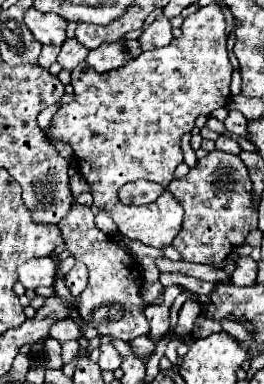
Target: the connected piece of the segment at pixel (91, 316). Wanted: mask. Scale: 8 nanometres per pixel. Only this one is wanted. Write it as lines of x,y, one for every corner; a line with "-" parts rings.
74,204
74,210
70,210
58,228
70,254
84,262
90,272
86,292
78,296
78,312
82,320
92,324
100,336
112,336
124,342
132,342
138,336
150,334
150,324
144,316
144,300
140,296
142,276
138,262
126,250
122,250
112,236
96,228
94,212
88,206

